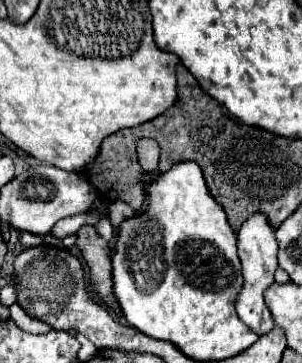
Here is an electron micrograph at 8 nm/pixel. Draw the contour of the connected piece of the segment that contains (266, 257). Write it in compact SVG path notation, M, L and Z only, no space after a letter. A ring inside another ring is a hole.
M253 214L237 232L237 248L239 248L239 258L241 258L241 272L243 272L243 286L237 294L237 314L239 318L259 336L267 334L273 328L273 318L269 314L269 308L265 306L263 300L263 292L267 290L267 286L271 286L273 274L277 270L277 240L275 240L275 230L273 226L267 222L265 216L261 214Z

